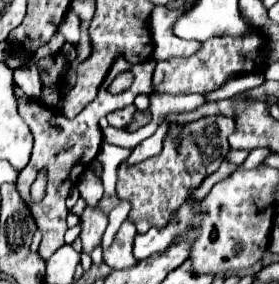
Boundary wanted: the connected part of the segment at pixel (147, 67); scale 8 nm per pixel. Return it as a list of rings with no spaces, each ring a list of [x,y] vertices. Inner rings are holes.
[[[122,55],[114,59],[114,67],[110,67],[106,81],[102,81],[98,95],[94,97],[92,103],[88,103],[84,107],[84,111],[80,111],[80,115],[76,115],[74,119],[66,119],[64,115],[58,113],[58,109],[54,111],[52,107],[42,107],[38,105],[34,99],[18,99],[18,113],[24,119],[24,123],[30,127],[32,135],[34,135],[34,149],[32,149],[32,157],[30,163],[26,165],[24,173],[18,175],[16,181],[16,189],[20,193],[20,197],[26,201],[28,209],[32,211],[32,217],[36,221],[38,231],[42,233],[42,243],[38,249],[38,255],[48,261],[52,257],[52,253],[64,245],[64,233],[66,233],[66,215],[68,215],[68,207],[66,207],[66,199],[70,189],[76,185],[76,181],[80,179],[80,175],[86,171],[86,167],[90,165],[92,159],[96,159],[100,145],[102,145],[102,129],[98,125],[98,121],[108,115],[114,109],[122,109],[130,103],[134,103],[136,95],[140,93],[150,93],[152,91],[152,71],[154,71],[154,63],[156,61],[146,61],[140,65],[130,65]],[[122,71],[132,71],[134,73],[134,83],[130,89],[122,91],[120,95],[110,95],[108,93],[108,85],[112,83],[112,77],[116,77]],[[46,167],[48,169],[48,187],[46,187],[46,197],[40,203],[32,203],[30,201],[30,185],[36,179],[36,173]]]

